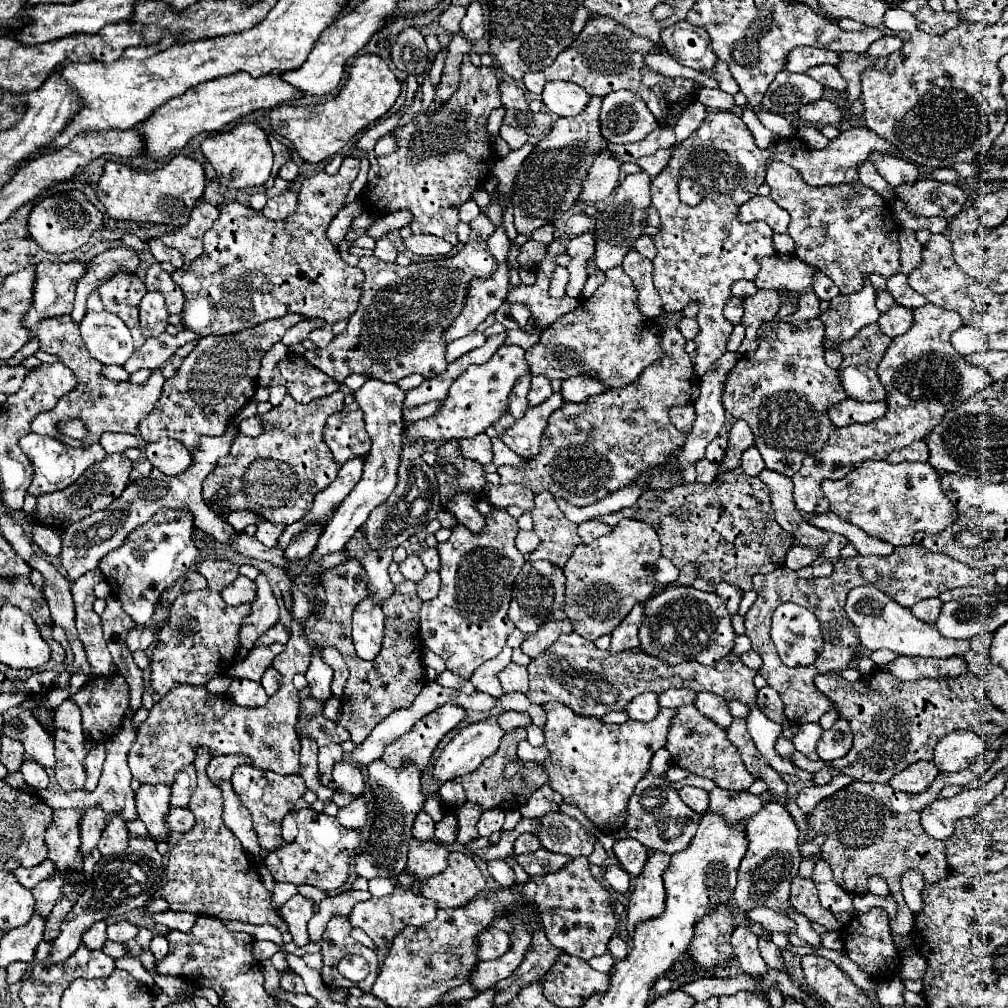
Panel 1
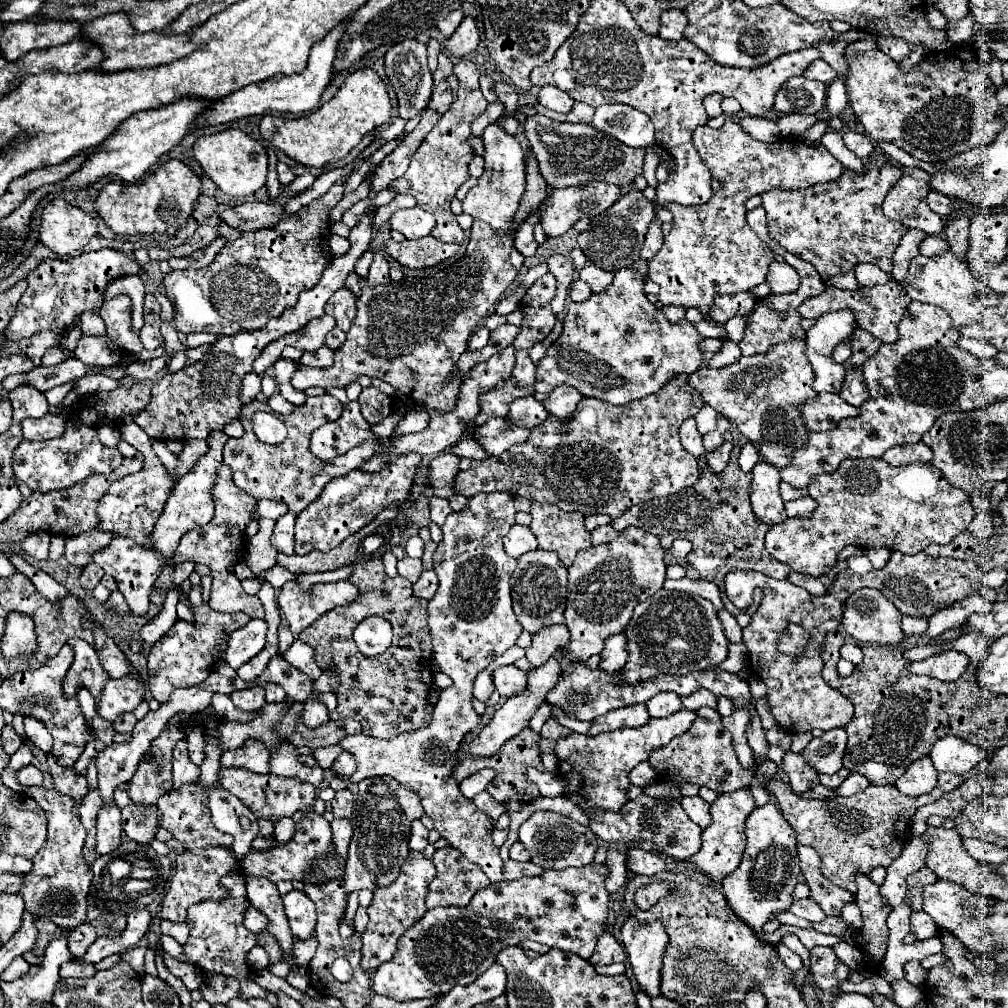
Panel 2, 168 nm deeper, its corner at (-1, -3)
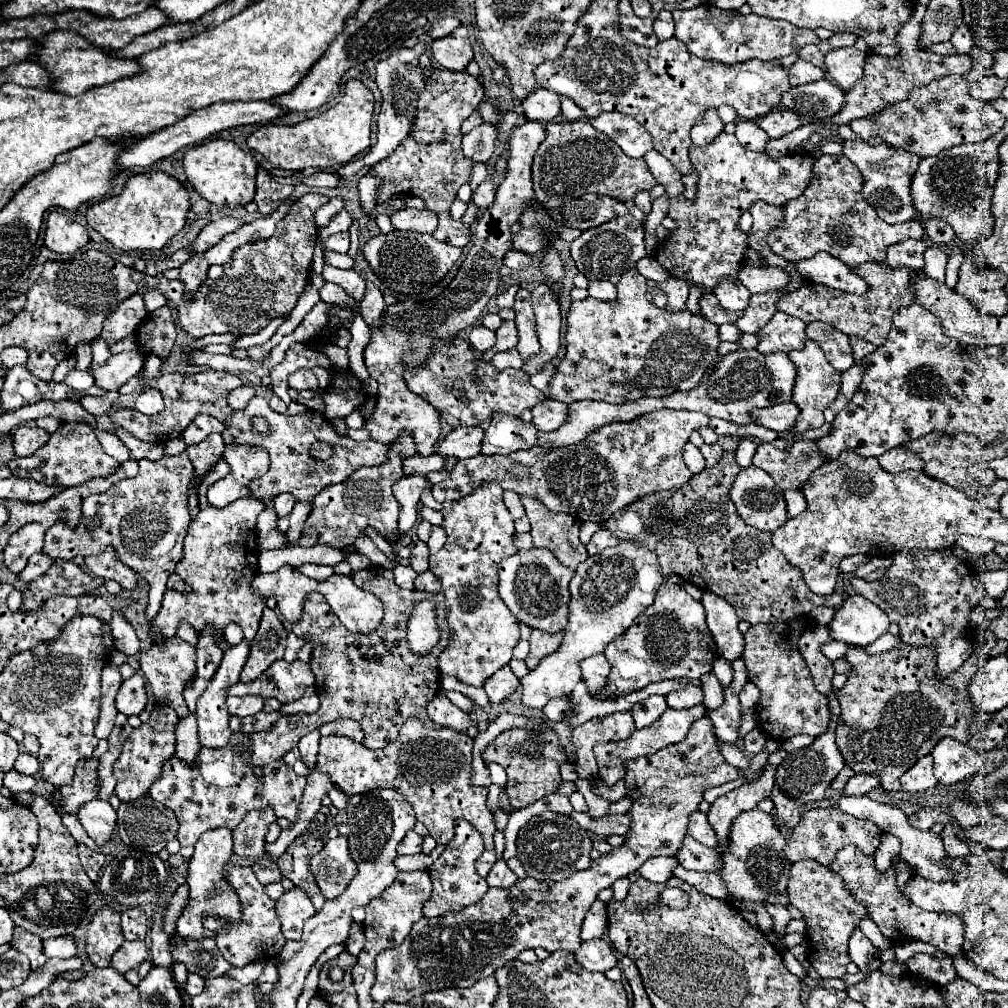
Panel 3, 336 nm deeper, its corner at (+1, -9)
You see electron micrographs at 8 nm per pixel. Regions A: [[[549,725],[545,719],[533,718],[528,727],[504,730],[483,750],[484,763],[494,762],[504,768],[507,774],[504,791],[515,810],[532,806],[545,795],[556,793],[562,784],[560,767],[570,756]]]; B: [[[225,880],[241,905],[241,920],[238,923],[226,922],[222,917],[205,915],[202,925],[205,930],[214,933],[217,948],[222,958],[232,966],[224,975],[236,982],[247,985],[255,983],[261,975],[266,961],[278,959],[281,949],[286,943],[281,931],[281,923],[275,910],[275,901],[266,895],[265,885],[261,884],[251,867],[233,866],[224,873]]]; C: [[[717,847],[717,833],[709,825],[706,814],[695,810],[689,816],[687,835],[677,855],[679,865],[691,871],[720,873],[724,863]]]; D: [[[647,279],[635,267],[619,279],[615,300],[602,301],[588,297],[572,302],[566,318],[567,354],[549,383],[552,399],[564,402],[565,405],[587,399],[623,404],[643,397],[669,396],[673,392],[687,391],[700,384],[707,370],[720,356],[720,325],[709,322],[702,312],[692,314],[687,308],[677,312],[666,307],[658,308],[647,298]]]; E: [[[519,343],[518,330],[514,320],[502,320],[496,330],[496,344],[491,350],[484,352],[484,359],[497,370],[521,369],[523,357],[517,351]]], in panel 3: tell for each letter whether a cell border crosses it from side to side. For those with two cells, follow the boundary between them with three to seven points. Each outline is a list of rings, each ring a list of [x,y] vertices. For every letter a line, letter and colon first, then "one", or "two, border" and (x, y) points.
A: one
B: two, border (264, 962), (262, 960), (255, 960), (241, 967), (232, 967)
C: two, border (687, 835), (693, 837), (701, 844), (715, 849)
D: one
E: two, border (515, 347), (496, 352), (490, 358), (490, 361)

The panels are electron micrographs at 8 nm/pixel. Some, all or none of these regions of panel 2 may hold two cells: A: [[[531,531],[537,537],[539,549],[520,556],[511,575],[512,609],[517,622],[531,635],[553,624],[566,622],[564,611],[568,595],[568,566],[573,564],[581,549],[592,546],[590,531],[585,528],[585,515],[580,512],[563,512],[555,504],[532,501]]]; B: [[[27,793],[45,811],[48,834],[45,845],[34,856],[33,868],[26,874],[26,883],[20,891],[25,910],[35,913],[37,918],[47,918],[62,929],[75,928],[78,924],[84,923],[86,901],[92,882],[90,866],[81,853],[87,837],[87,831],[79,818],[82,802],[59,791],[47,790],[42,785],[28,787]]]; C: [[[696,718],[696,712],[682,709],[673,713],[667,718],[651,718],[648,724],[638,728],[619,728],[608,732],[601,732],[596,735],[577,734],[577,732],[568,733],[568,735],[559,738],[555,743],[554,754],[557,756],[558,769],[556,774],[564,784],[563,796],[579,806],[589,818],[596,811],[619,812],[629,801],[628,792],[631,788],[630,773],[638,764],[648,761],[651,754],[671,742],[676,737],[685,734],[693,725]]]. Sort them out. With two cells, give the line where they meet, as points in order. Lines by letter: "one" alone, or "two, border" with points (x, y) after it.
A: two, border (539, 549), (552, 550), (567, 567)
B: one
C: one

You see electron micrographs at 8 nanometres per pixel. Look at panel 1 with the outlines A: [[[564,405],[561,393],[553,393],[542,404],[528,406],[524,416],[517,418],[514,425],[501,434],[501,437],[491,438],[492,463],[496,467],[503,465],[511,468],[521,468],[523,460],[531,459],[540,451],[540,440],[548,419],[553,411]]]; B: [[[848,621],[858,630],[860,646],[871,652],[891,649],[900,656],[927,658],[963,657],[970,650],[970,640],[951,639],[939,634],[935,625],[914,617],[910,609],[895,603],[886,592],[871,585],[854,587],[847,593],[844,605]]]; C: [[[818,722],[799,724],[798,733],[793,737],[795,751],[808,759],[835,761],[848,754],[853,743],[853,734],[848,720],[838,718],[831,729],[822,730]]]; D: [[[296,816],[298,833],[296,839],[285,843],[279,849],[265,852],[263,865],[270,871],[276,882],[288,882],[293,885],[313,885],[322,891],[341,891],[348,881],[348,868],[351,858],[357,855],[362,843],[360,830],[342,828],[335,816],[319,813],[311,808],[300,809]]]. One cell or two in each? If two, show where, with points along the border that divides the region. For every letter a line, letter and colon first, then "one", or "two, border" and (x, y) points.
A: two, border (500, 438), (511, 449), (523, 459)
B: one
C: two, border (823, 731), (815, 745), (819, 758)
D: one

